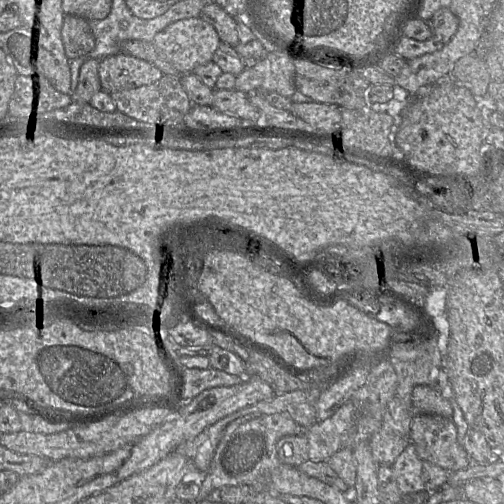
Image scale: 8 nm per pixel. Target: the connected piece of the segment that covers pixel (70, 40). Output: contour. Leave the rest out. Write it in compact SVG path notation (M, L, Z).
M67 14L62 26L62 40L70 59L88 55L95 48L95 36L89 21L83 17Z

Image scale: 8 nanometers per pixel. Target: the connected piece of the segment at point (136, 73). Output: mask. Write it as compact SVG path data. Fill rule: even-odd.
M123 52L102 59L99 65L101 86L108 93L150 85L163 75L152 63Z

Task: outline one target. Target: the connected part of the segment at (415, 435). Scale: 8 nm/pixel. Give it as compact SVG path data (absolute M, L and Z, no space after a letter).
M414 414L410 441L425 461L449 472L470 466L470 458L459 443L457 428L451 418L431 414Z

